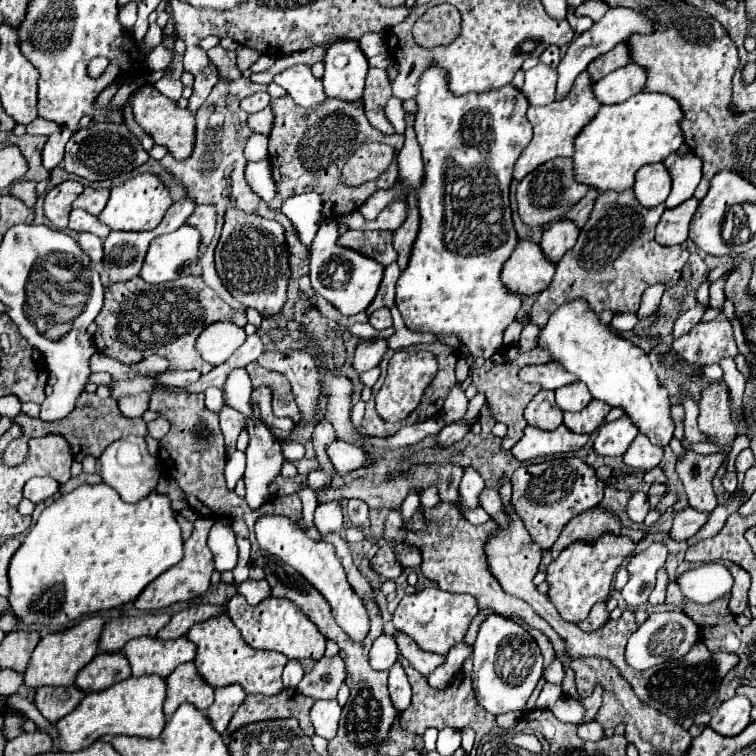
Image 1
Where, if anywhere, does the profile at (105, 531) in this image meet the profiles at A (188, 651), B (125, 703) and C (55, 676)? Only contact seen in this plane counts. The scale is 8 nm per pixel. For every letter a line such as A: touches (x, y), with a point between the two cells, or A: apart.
A: apart
B: apart
C: touches (87, 614)

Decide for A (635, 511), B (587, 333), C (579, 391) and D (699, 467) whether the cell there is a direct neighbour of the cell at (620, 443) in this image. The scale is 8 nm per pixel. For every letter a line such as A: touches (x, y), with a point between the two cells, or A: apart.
A: apart
B: touches (633, 423)
C: apart
D: apart

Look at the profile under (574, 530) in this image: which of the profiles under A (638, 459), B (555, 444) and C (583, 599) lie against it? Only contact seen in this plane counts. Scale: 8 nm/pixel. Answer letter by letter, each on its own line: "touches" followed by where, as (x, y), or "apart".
A: apart
B: apart
C: touches (588, 541)

